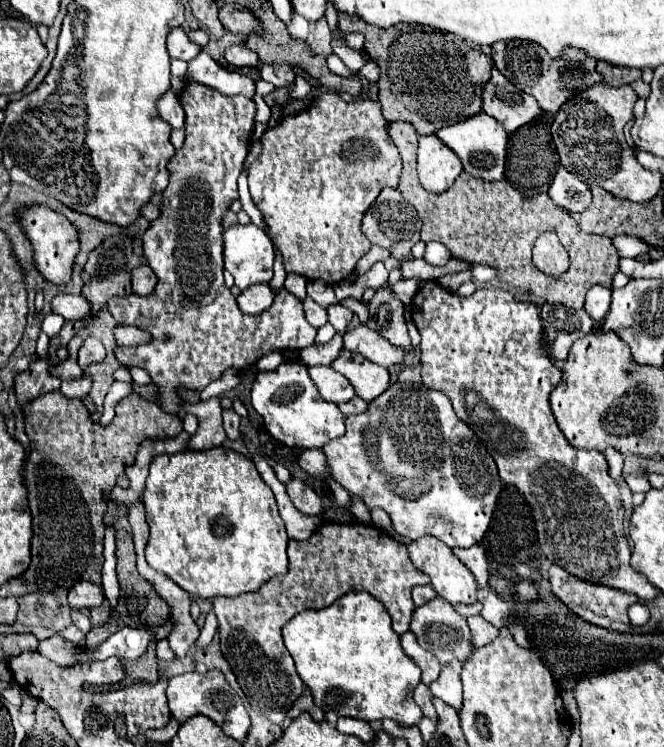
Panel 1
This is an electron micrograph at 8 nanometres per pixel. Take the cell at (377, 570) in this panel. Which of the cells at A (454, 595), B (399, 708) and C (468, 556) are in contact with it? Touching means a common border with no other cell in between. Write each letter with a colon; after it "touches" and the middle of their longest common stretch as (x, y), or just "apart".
A: touches (420, 570)
B: touches (323, 608)
C: apart

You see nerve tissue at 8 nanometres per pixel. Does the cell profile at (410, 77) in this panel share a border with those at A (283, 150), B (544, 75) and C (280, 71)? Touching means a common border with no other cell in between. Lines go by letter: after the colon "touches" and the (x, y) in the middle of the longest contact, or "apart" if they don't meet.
A: touches (381, 110)
B: touches (492, 61)
C: apart

